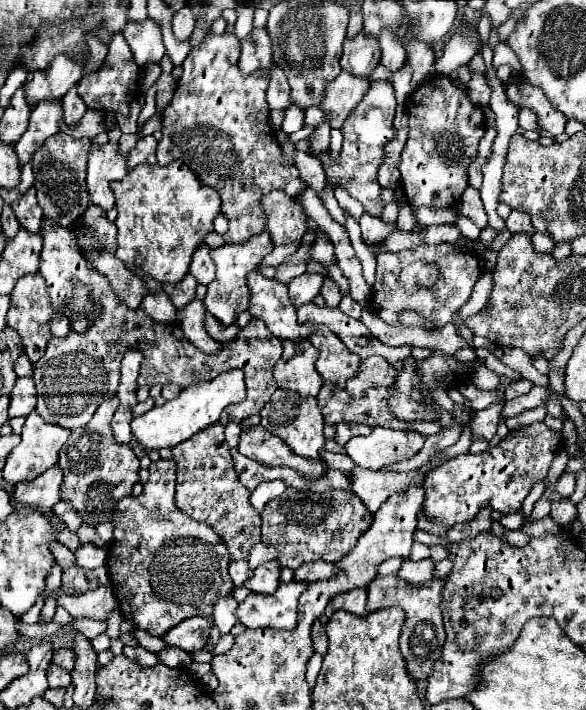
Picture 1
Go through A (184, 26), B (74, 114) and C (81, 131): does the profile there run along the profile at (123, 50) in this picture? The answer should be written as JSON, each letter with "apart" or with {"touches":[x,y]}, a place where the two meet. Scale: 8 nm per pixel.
{"A":"apart","B":{"touches":[81,97]},"C":{"touches":[96,109]}}

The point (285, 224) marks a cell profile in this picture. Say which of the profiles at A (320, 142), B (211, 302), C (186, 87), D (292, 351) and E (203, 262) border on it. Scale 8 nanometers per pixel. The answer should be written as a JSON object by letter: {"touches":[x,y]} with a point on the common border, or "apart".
{"A":"apart","B":{"touches":[270,248]},"C":{"touches":[268,194]},"D":"apart","E":"apart"}

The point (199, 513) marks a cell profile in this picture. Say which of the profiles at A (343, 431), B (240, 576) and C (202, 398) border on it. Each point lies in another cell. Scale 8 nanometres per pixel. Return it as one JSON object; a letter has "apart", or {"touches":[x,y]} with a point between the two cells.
{"A":"apart","B":{"touches":[238,560]},"C":{"touches":[194,434]}}

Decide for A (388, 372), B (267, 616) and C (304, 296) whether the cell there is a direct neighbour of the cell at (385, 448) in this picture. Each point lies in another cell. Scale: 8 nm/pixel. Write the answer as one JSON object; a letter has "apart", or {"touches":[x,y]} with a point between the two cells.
{"A":{"touches":[401,429]},"B":"apart","C":"apart"}

